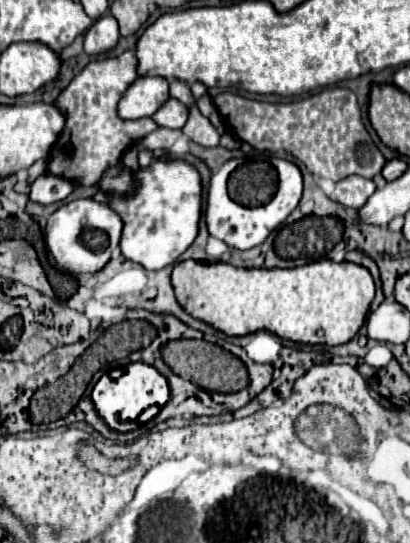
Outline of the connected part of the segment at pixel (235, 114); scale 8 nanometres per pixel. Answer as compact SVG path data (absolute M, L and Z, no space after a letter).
M330 87L294 103L252 101L234 93L216 95L214 103L238 139L258 151L286 151L300 159L316 177L340 181L350 175L360 175L372 179L386 165L386 159L362 125L356 95L346 87Z

